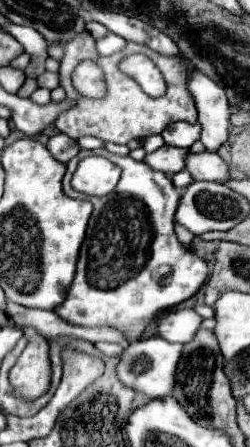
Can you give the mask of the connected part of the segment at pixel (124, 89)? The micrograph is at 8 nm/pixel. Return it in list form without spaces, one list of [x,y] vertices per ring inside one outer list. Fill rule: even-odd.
[[[85,31],[75,35],[67,45],[65,45],[65,57],[61,59],[61,69],[59,69],[59,77],[61,77],[61,87],[65,89],[67,97],[71,101],[75,101],[75,105],[67,111],[63,111],[57,121],[55,127],[61,133],[67,133],[71,139],[79,139],[85,135],[93,135],[99,137],[103,141],[111,141],[111,143],[119,143],[119,145],[127,145],[131,139],[145,139],[153,133],[163,133],[167,125],[177,123],[177,121],[197,121],[197,107],[195,107],[195,99],[191,95],[191,91],[187,89],[187,77],[189,71],[185,67],[183,57],[169,57],[169,55],[161,55],[155,53],[153,49],[139,45],[139,43],[127,43],[125,49],[121,49],[119,53],[113,53],[109,57],[101,57],[95,49],[95,39]],[[131,53],[145,53],[147,57],[153,59],[153,63],[159,67],[159,71],[163,73],[165,81],[167,81],[167,93],[159,99],[153,99],[149,95],[143,93],[143,89],[139,85],[135,85],[135,81],[131,81],[129,77],[125,77],[123,73],[119,73],[117,63]],[[83,59],[95,59],[101,69],[105,71],[105,79],[109,83],[109,95],[101,101],[89,101],[85,97],[81,97],[73,85],[71,85],[71,73],[75,69],[75,65]]]

